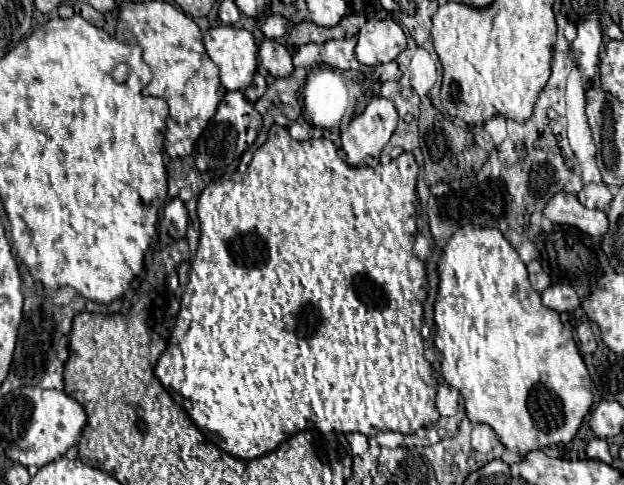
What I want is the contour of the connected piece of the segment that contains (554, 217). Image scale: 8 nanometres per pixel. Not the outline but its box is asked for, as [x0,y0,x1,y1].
[543,192,607,236]

